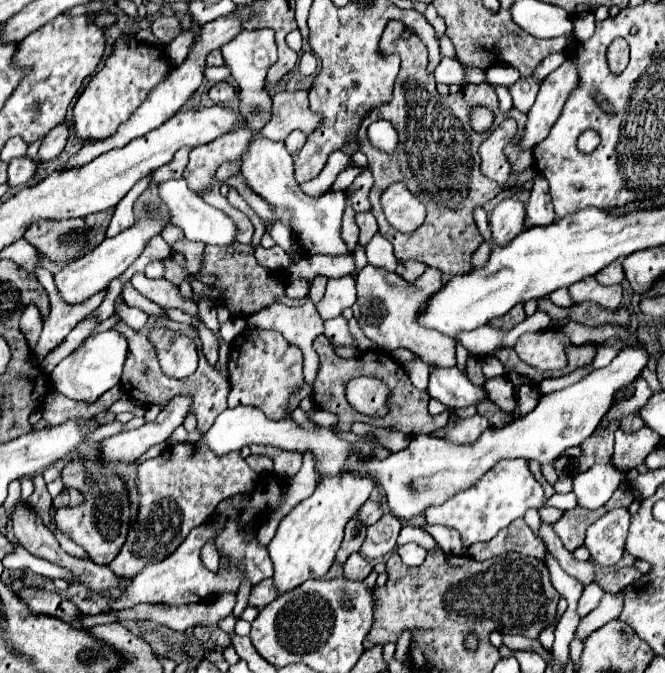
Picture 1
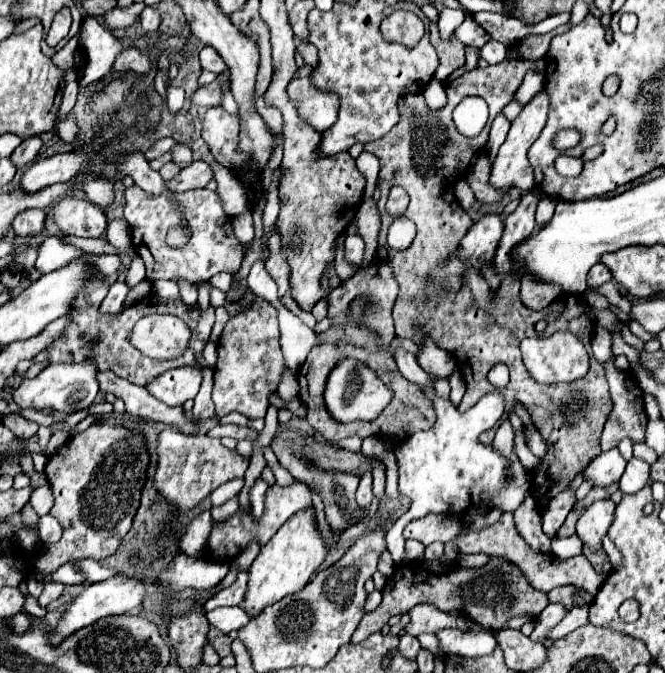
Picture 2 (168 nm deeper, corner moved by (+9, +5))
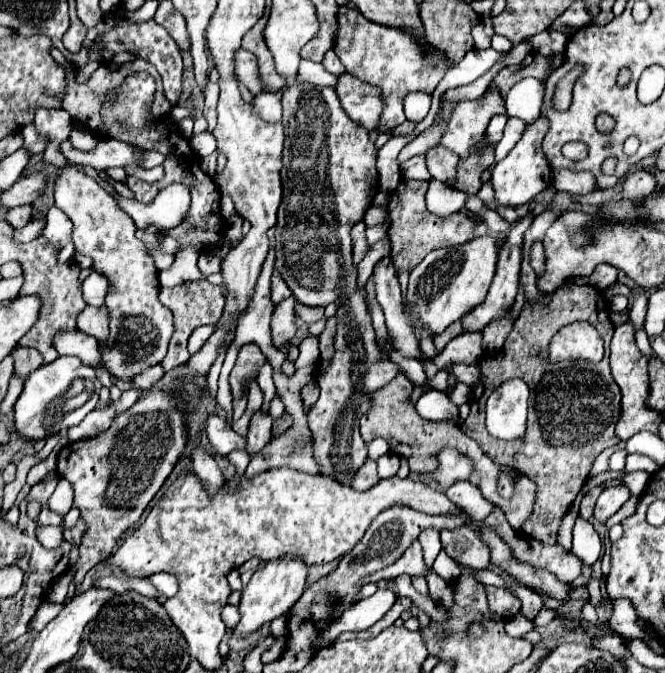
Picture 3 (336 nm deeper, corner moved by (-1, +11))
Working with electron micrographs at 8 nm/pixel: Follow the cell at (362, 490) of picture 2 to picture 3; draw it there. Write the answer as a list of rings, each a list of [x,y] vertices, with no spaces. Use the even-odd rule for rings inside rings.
[[[366,459],[366,463],[356,471],[356,475],[350,479],[350,487],[358,489],[358,491],[366,491],[374,485],[374,481],[378,481],[378,473],[376,473],[376,463],[372,459]]]

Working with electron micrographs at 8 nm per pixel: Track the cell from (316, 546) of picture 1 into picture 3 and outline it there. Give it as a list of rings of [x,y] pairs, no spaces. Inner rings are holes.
[[[284,557],[282,561],[270,561],[266,563],[264,569],[256,571],[250,579],[250,583],[242,589],[242,597],[240,597],[240,621],[234,629],[234,633],[238,637],[246,637],[254,631],[258,631],[264,623],[274,621],[280,615],[286,615],[294,603],[300,599],[300,595],[304,593],[304,585],[306,585],[306,575],[308,575],[308,565],[302,563],[300,559],[292,559],[292,557]]]

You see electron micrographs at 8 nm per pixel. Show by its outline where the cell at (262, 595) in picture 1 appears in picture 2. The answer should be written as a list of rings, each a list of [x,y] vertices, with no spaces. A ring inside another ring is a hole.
[[[242,571],[234,581],[234,585],[230,585],[228,589],[222,589],[218,595],[214,595],[204,603],[204,611],[212,611],[214,607],[220,607],[220,605],[240,605],[244,601],[246,587],[248,587],[248,573]]]

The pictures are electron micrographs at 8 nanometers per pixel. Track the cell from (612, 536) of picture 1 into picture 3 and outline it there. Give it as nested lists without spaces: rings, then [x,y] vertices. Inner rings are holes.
[[[616,485],[616,487],[608,487],[600,493],[596,509],[594,509],[594,517],[602,523],[606,523],[608,517],[612,517],[628,499],[630,499],[630,489],[626,485]]]

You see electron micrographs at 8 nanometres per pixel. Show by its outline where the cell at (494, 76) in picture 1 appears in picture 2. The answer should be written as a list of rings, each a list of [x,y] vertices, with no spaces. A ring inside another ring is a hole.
[[[528,71],[522,85],[516,91],[516,99],[526,105],[544,87],[544,71]]]

